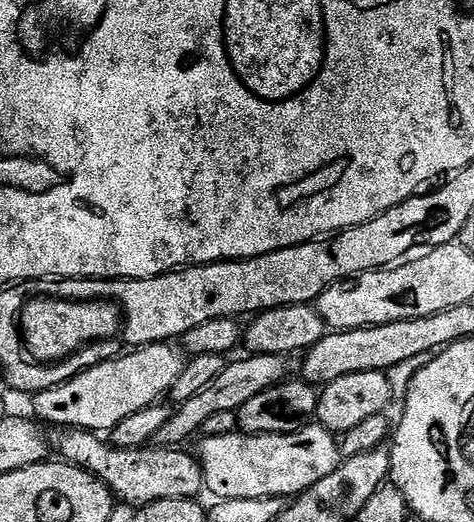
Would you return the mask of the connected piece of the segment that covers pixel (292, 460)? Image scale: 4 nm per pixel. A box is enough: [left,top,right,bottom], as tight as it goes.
[197,423,341,501]

